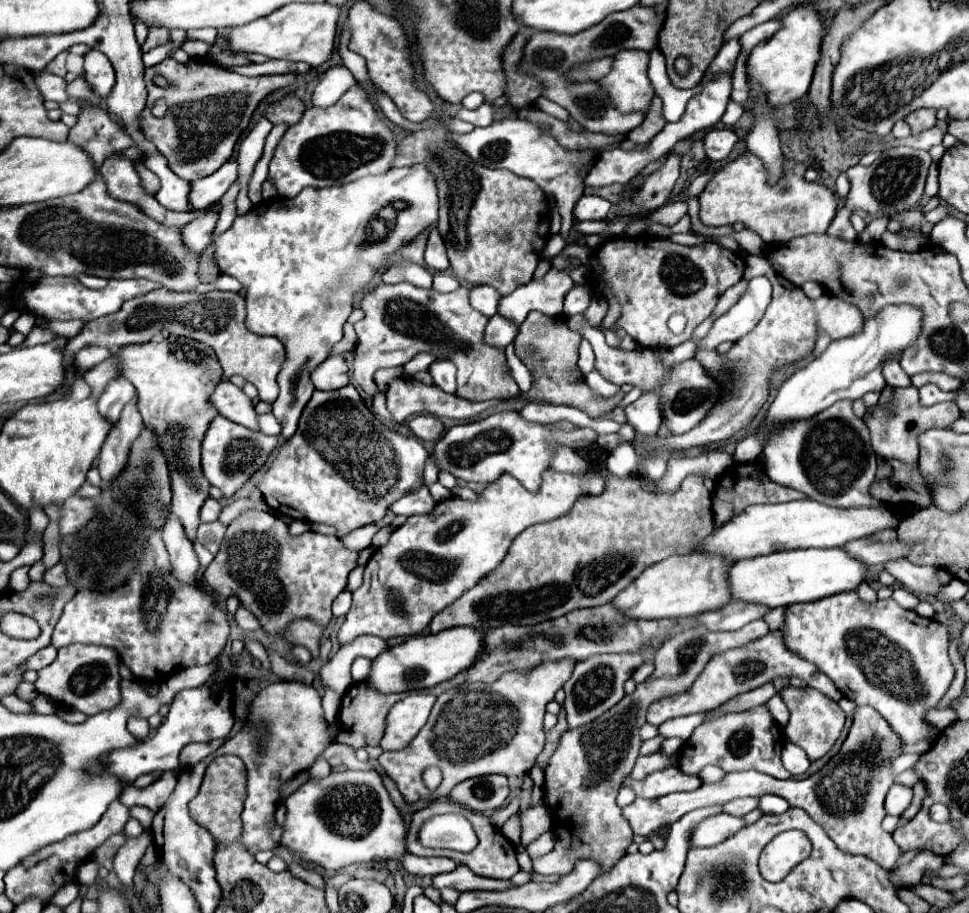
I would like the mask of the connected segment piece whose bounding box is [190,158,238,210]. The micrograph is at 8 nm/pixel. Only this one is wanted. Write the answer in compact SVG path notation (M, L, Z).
M230 158L214 174L196 180L192 184L192 192L190 192L190 202L192 202L194 210L202 210L202 208L208 208L210 204L218 202L228 192L232 182L236 180L236 170L238 170L238 164L234 158Z

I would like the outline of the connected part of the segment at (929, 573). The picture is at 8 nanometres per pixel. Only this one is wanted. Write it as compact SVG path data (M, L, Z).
M892 560L884 564L884 570L888 570L900 584L910 588L914 594L924 596L936 596L942 590L942 584L936 576L936 568L932 566L916 566L908 560Z

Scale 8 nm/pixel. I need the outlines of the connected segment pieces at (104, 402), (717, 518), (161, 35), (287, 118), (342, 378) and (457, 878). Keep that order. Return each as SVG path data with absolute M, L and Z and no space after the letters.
M116 376L114 380L108 382L108 388L104 388L104 392L100 396L100 402L98 402L100 414L106 416L112 424L116 424L124 404L134 396L134 392L136 390L130 384L130 380L126 380L124 376Z
M714 502L712 508L714 508L714 522L716 522L716 526L720 526L722 522L726 522L732 516L732 508L726 502Z
M152 28L150 34L148 34L148 38L142 44L142 52L148 52L148 50L152 50L152 48L164 44L164 42L168 42L168 38L170 38L170 32L166 28Z
M286 96L282 98L280 102L274 102L268 110L266 110L266 118L272 122L272 124L296 124L304 114L304 104L300 98L296 96Z
M332 354L312 372L312 382L316 390L338 390L346 386L350 382L346 358L342 354Z
M458 866L454 872L434 876L432 878L432 886L436 886L436 888L452 886L458 892L466 892L466 890L508 890L508 888L514 888L514 884L510 880L480 878L472 870L468 870L466 866Z

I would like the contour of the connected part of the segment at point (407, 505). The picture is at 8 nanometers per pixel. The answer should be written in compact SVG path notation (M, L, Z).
M422 486L422 488L418 488L416 492L412 492L412 494L408 494L408 496L402 496L400 500L396 500L396 502L390 506L390 510L392 510L394 514L412 516L412 514L428 514L428 512L432 512L434 506L436 506L436 502L434 502L434 498L430 496L428 488Z

